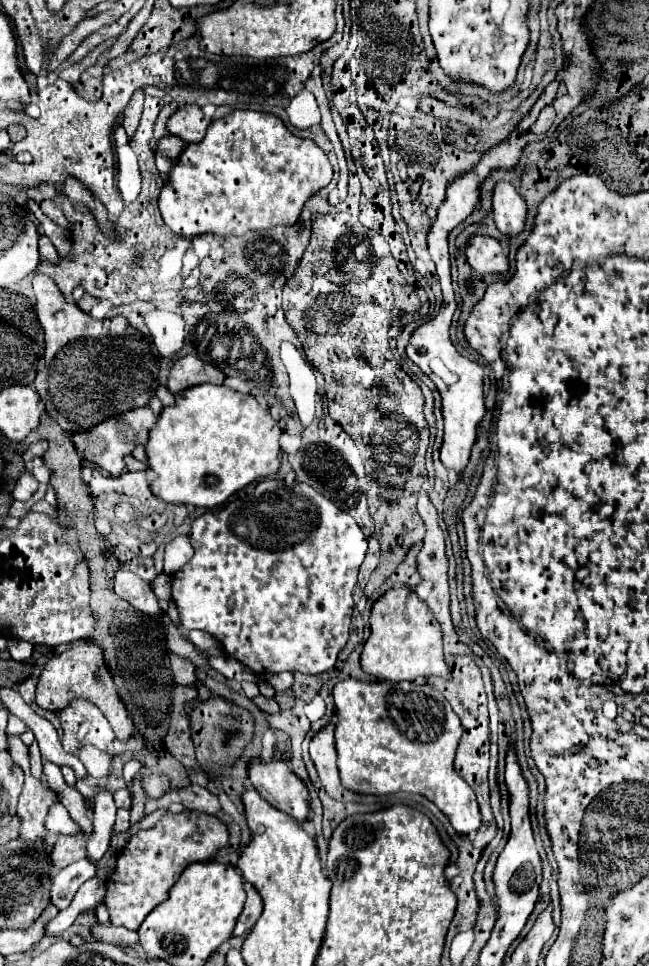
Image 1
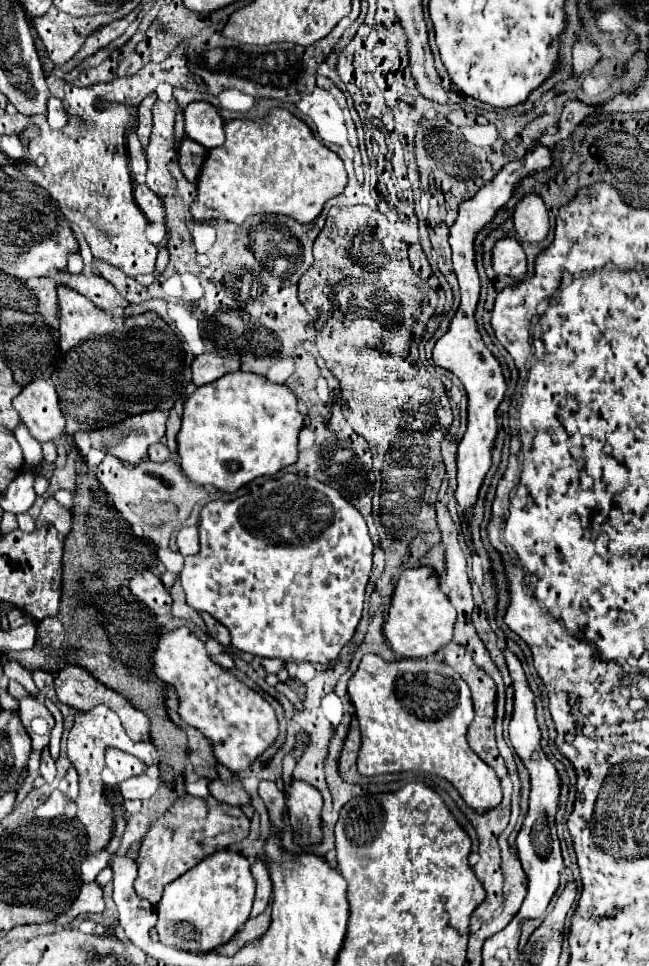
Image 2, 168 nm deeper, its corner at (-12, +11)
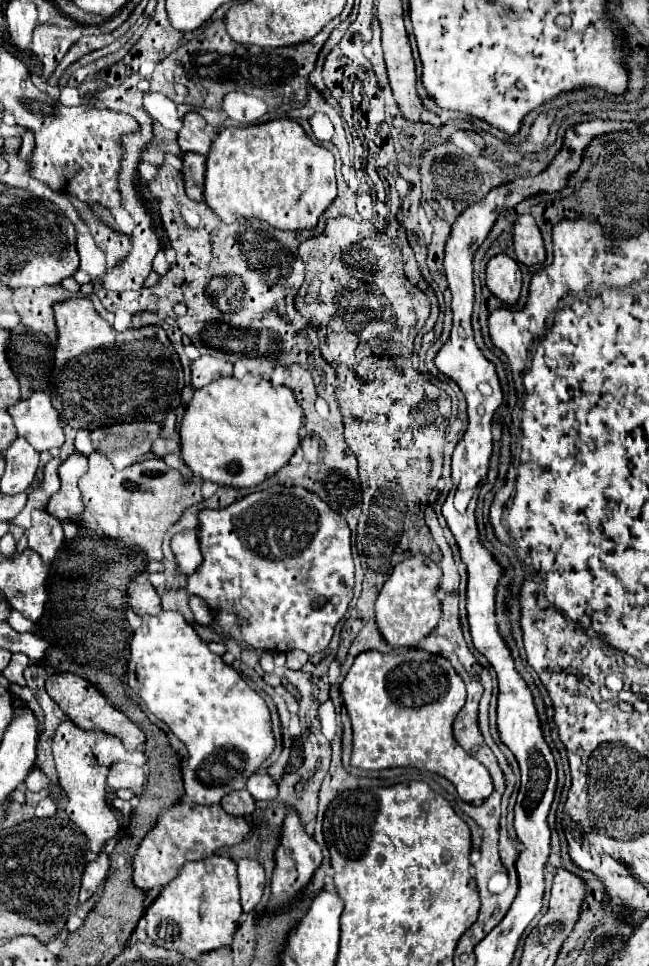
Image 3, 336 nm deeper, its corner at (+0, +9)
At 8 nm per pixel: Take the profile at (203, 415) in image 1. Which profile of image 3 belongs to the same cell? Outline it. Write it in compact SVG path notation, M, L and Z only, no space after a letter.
M246 373L242 379L222 377L194 391L192 401L186 407L180 427L182 459L192 469L192 473L204 481L214 481L226 487L254 487L264 479L272 477L280 467L284 467L294 451L300 447L300 427L302 427L302 407L296 403L294 393L288 387L276 387L260 375Z

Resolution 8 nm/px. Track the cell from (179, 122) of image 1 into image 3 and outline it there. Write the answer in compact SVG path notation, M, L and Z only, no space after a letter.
M186 113L184 127L178 133L178 145L184 153L202 153L210 151L212 135L208 123L198 113Z

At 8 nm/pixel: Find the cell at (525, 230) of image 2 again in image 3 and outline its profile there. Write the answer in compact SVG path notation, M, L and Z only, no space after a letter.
M522 215L518 217L514 225L514 249L516 257L522 265L538 265L546 261L546 251L544 251L544 241L540 235L540 229L534 223L532 215Z

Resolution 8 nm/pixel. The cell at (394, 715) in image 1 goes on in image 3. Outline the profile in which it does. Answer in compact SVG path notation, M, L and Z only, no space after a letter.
M400 649L390 653L364 651L356 657L346 679L342 681L340 693L348 709L354 729L352 765L360 769L380 771L388 767L416 767L438 773L454 783L462 801L480 805L492 793L492 777L488 769L474 757L470 757L454 739L452 723L466 703L466 687L460 675L454 671L450 661L442 655L434 655L422 649Z

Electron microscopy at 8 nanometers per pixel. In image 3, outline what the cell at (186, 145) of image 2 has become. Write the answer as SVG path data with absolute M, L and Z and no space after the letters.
M186 153L182 157L184 161L184 183L186 183L186 193L194 201L202 201L204 193L204 171L206 171L206 157L204 155L192 155Z

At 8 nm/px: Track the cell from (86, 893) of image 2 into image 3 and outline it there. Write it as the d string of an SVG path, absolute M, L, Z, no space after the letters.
M100 853L98 859L92 861L92 863L84 869L82 889L80 889L80 903L88 901L88 899L98 891L98 887L100 887L102 881L106 879L108 867L110 867L110 859L108 859L108 855L106 855L106 853Z

